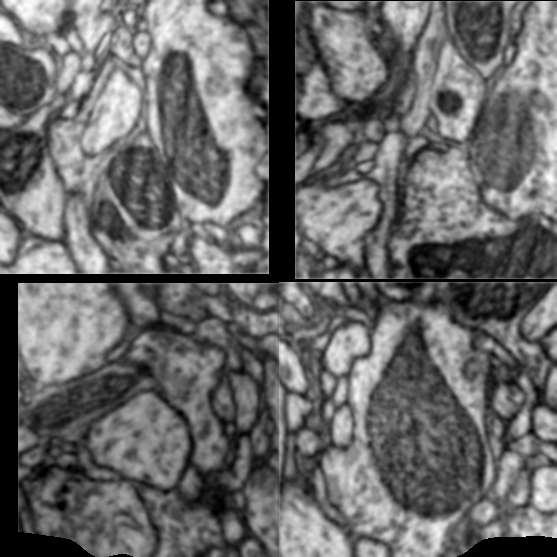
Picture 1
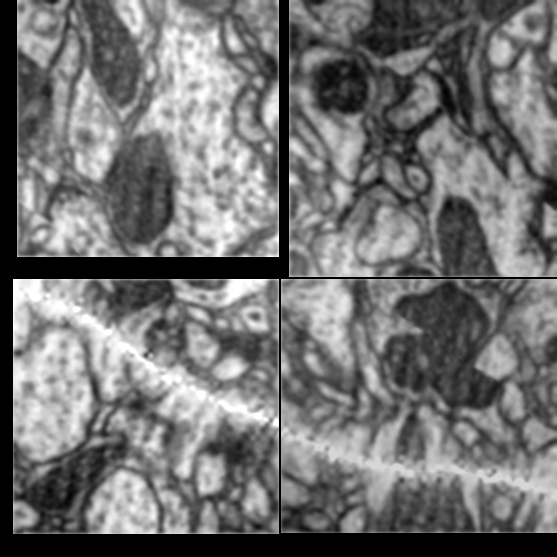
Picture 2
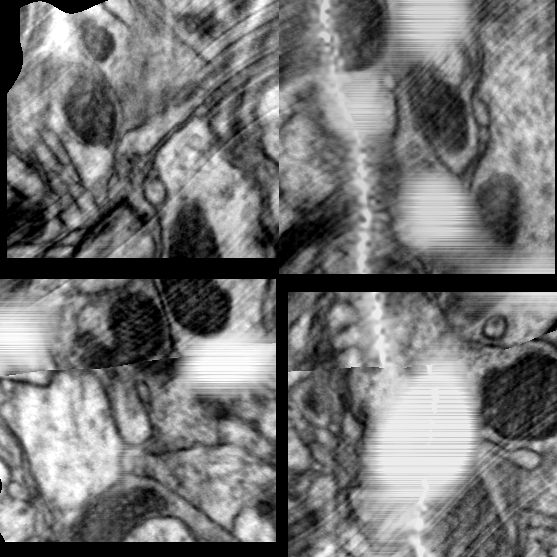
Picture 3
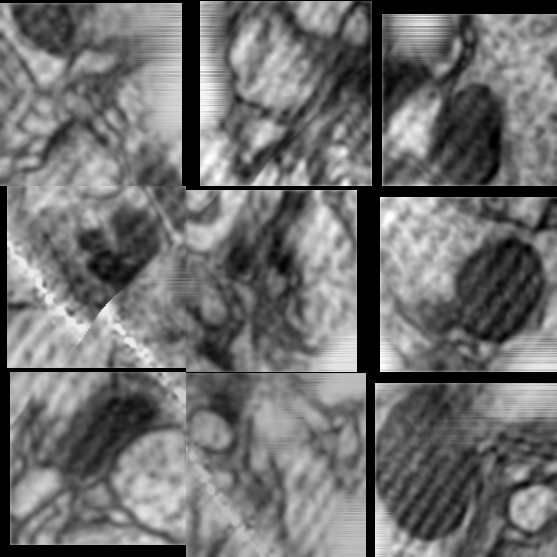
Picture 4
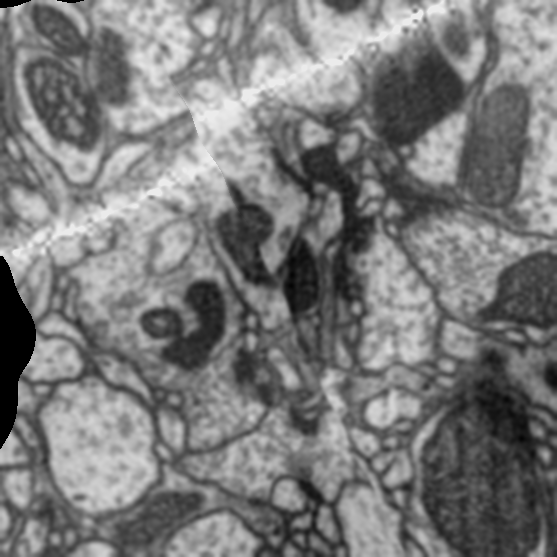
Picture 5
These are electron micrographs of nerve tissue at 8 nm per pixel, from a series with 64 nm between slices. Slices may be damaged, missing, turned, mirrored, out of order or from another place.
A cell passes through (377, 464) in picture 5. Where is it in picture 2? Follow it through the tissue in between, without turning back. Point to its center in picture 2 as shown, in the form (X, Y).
(319, 522)

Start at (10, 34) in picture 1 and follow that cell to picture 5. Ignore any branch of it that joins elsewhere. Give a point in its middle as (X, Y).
(30, 206)

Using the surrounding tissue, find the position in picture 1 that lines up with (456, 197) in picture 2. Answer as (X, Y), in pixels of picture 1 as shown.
(172, 53)

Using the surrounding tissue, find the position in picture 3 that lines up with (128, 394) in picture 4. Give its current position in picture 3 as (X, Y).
(137, 489)

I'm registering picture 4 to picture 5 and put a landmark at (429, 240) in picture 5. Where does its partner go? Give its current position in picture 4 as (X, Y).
(392, 216)

